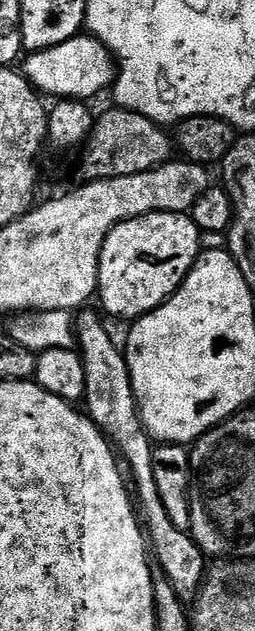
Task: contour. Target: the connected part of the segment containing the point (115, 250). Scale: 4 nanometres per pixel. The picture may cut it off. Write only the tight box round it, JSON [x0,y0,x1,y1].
[96,212,202,318]

